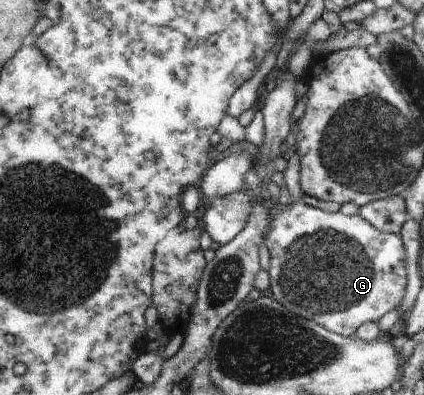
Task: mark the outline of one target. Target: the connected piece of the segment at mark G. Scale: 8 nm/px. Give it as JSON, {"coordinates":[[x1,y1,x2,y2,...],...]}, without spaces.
{"coordinates":[[297,145,295,154,291,155,288,161,289,165,282,174,284,175,285,183,287,184,290,194,293,195,293,203,289,209,281,209,281,212,271,219,265,238,265,245,267,245,267,249,269,249,271,258,271,266,269,267,270,289,268,294,296,316,314,321,333,333,347,337,355,336,355,331,357,331,360,325,367,322,378,322,385,313,389,313,392,309,397,310,399,305,403,303,403,297,405,297,405,291,407,291,407,261,405,260,405,246,403,246,403,240,400,234,378,230,367,220,364,220,359,214,346,216,341,212,327,212,305,204,301,199,303,193,299,183,300,157,298,156]]}

